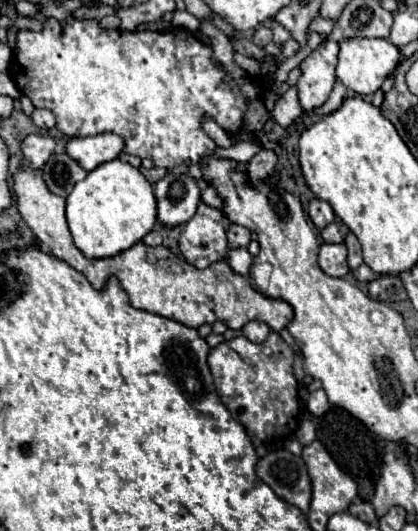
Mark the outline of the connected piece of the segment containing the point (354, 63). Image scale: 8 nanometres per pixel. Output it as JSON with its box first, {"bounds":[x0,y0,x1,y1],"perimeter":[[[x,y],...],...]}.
{"bounds":[336,39,400,95],"perimeter":[[[350,39],[340,41],[340,55],[336,77],[358,95],[374,95],[388,75],[392,75],[400,63],[400,49],[388,39]]]}

